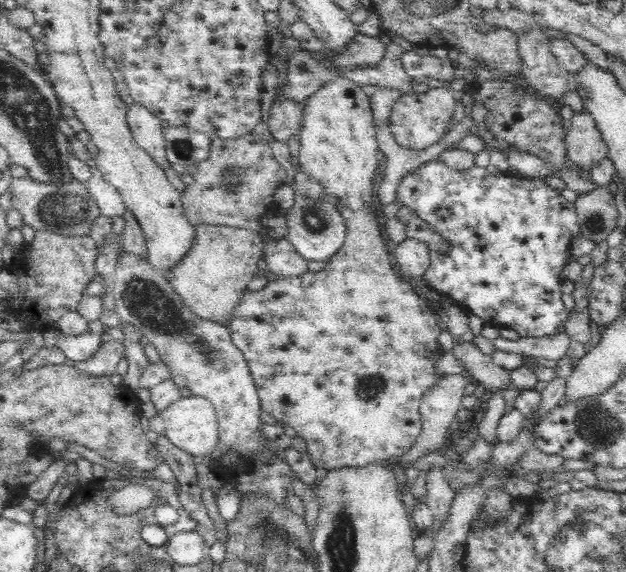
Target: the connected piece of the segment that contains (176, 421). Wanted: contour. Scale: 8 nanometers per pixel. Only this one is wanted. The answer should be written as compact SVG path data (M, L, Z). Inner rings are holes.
M194 395L182 397L159 414L165 424L165 436L172 441L172 444L189 452L196 459L212 452L212 448L218 444L218 419L212 403L207 398Z

